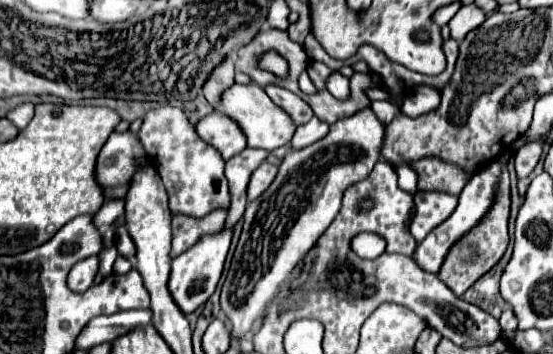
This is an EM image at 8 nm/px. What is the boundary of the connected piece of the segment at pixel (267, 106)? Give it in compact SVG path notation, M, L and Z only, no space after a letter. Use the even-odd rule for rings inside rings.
M234 84L234 86L230 86L220 96L220 102L214 110L228 116L228 118L232 118L232 120L236 120L236 124L244 132L250 148L264 148L264 150L272 152L274 148L280 148L280 146L288 144L292 140L294 130L296 130L296 126L292 124L288 114L282 108L278 108L266 96L266 92L256 84L246 84L246 86L244 84Z

